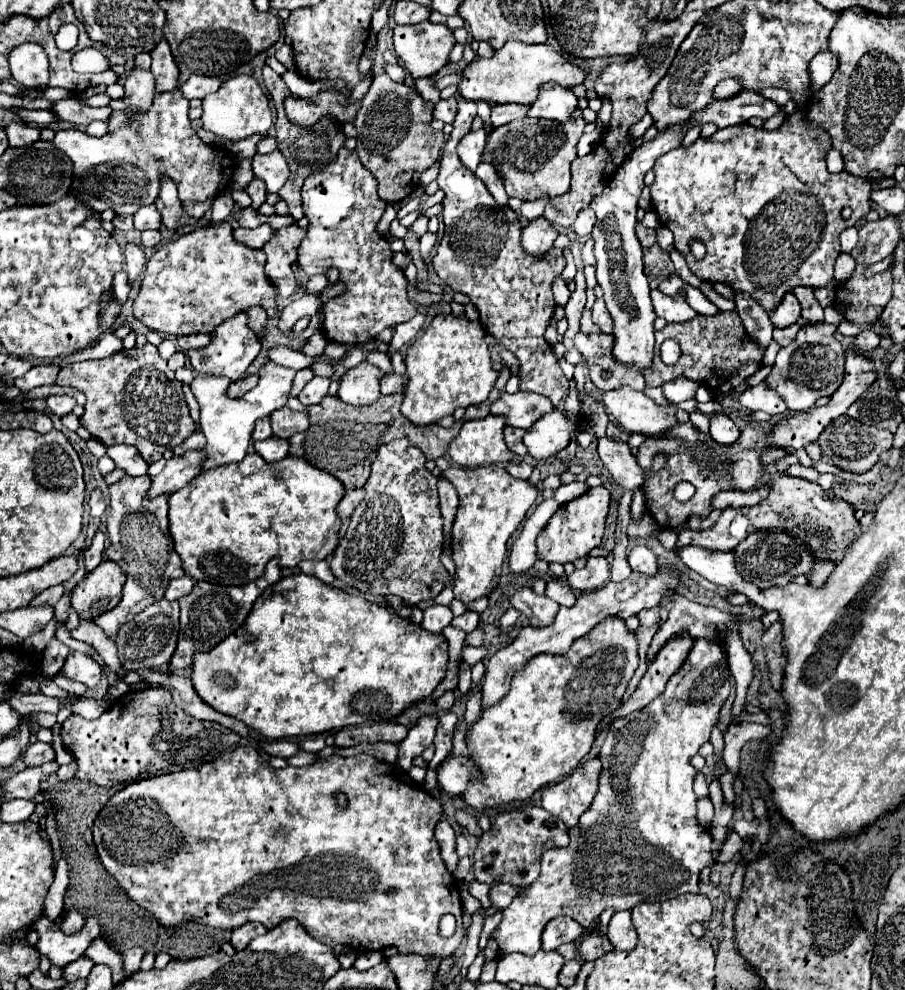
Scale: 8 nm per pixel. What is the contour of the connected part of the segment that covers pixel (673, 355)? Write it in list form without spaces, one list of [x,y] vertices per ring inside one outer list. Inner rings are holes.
[[[665,340],[665,342],[661,344],[661,360],[663,360],[665,364],[675,364],[677,358],[679,358],[679,348],[677,348],[677,344],[675,344],[673,340]]]

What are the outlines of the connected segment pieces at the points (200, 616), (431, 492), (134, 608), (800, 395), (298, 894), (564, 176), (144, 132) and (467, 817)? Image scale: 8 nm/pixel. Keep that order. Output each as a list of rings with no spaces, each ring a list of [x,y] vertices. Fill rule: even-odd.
[[[279,558],[269,560],[263,576],[255,582],[249,582],[245,586],[215,586],[211,582],[197,582],[195,588],[191,590],[191,594],[183,596],[179,600],[181,606],[181,628],[179,628],[179,642],[177,642],[177,650],[173,654],[171,660],[171,668],[187,668],[191,666],[193,652],[207,652],[211,650],[215,644],[219,644],[223,638],[227,638],[231,632],[235,632],[247,618],[247,614],[253,608],[253,602],[257,596],[261,596],[261,592],[279,582],[281,580],[281,566],[279,566]]]
[[[393,440],[389,444],[383,444],[377,452],[377,460],[373,462],[371,476],[365,484],[365,498],[351,514],[347,534],[331,558],[333,574],[365,594],[397,594],[409,606],[417,606],[423,600],[435,598],[447,584],[449,576],[441,564],[439,546],[443,540],[443,518],[439,512],[437,480],[439,478],[423,466],[423,452],[419,452],[419,448],[415,448],[407,440]],[[413,574],[415,582],[409,582]]]
[[[123,476],[119,482],[109,486],[111,512],[107,518],[107,536],[109,536],[111,546],[105,550],[105,554],[109,560],[115,560],[121,564],[121,570],[125,572],[127,582],[123,586],[121,602],[113,610],[97,616],[93,622],[111,640],[115,640],[123,624],[129,624],[139,612],[143,612],[147,606],[163,598],[171,578],[183,576],[181,558],[173,550],[173,542],[167,528],[167,510],[169,510],[167,498],[169,496],[161,494],[155,500],[149,500],[145,496],[149,486],[151,486],[149,476],[139,476],[139,478]]]
[[[823,322],[801,326],[795,342],[779,350],[765,384],[779,392],[779,396],[787,404],[787,410],[803,412],[815,408],[815,402],[821,396],[831,396],[841,386],[843,376],[845,376],[845,348],[835,338],[835,326]]]
[[[237,746],[233,752],[223,754],[215,762],[203,764],[199,770],[189,768],[189,770],[179,770],[179,772],[153,776],[153,778],[147,778],[147,780],[127,784],[123,790],[119,790],[103,806],[103,810],[95,818],[93,842],[97,846],[97,854],[99,854],[101,864],[117,880],[119,888],[123,888],[135,904],[139,904],[145,912],[153,914],[159,920],[159,924],[163,924],[163,926],[193,920],[193,922],[201,922],[201,924],[207,924],[207,926],[213,926],[213,928],[223,928],[223,930],[239,928],[245,922],[259,922],[265,928],[273,928],[281,920],[295,918],[305,926],[305,930],[313,938],[317,938],[319,942],[323,942],[327,946],[347,944],[347,946],[353,946],[353,950],[363,946],[363,948],[359,948],[359,952],[395,946],[399,950],[399,954],[403,954],[403,956],[419,954],[419,956],[447,958],[447,956],[455,954],[455,950],[459,948],[459,944],[463,940],[463,924],[461,924],[463,904],[461,904],[461,898],[459,898],[457,880],[445,868],[439,844],[433,836],[433,828],[441,820],[441,812],[443,812],[441,804],[429,792],[425,792],[419,784],[415,784],[403,768],[399,768],[397,764],[379,762],[373,756],[367,756],[367,754],[359,754],[359,756],[351,756],[351,758],[343,758],[343,756],[333,754],[333,756],[323,758],[317,764],[311,764],[311,766],[303,766],[303,768],[287,766],[287,768],[275,770],[267,760],[261,758],[261,754],[255,748]],[[339,790],[343,790],[349,798],[349,806],[345,810],[339,808],[335,804],[335,798],[333,798],[333,794],[339,792]],[[257,874],[263,874],[263,892],[257,892],[257,900],[219,904],[225,894],[233,894],[237,888],[245,886]],[[387,888],[395,888],[395,892],[385,894]],[[443,914],[453,914],[457,918],[457,930],[451,938],[443,938],[439,934],[439,920],[441,920]]]
[[[577,108],[567,122],[521,118],[505,126],[493,128],[487,136],[483,150],[483,162],[497,162],[497,170],[503,178],[505,190],[511,198],[535,200],[541,196],[559,196],[569,190],[569,166],[577,158],[577,140],[583,134],[585,120]]]
[[[175,88],[171,92],[157,94],[151,110],[143,116],[135,116],[133,120],[127,118],[122,111],[114,111],[108,122],[109,134],[107,136],[95,138],[81,130],[59,130],[55,134],[53,144],[55,144],[55,148],[65,152],[73,162],[75,178],[71,184],[71,192],[83,204],[91,206],[91,210],[103,212],[103,210],[111,208],[115,214],[135,214],[141,206],[153,204],[157,198],[157,192],[159,192],[161,174],[167,174],[175,180],[177,190],[179,190],[179,200],[183,200],[183,202],[185,200],[203,202],[203,200],[207,200],[209,194],[219,194],[221,182],[231,180],[235,158],[227,150],[223,152],[217,146],[215,148],[207,146],[191,128],[191,120],[187,116],[187,112],[189,112],[189,100],[181,94],[179,88]]]
[[[459,812],[457,814],[457,822],[459,822],[459,826],[461,828],[465,828],[471,836],[475,836],[475,838],[479,838],[481,834],[483,834],[483,830],[479,828],[479,824],[477,824],[477,818],[475,816],[471,816],[471,814],[467,814],[467,812]]]

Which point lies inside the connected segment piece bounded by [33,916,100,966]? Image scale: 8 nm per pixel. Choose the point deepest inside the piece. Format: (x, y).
(60, 949)

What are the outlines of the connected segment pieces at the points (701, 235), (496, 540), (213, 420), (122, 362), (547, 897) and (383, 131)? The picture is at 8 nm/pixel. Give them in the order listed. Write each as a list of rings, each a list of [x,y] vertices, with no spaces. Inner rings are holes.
[[[799,102],[797,110],[789,114],[777,130],[735,124],[735,128],[717,130],[709,138],[697,138],[687,148],[679,146],[663,154],[655,162],[651,204],[661,224],[673,232],[675,250],[685,256],[689,270],[697,278],[705,282],[725,282],[735,292],[749,292],[771,312],[795,286],[823,288],[835,280],[833,264],[841,254],[839,234],[855,226],[871,210],[871,184],[867,178],[857,178],[849,172],[827,172],[825,156],[831,148],[831,136],[807,120],[807,104]],[[843,206],[851,206],[851,220],[839,220]],[[693,238],[703,240],[707,246],[703,260],[695,260],[689,250]]]
[[[449,466],[441,478],[451,482],[459,494],[459,508],[453,524],[453,562],[455,584],[453,594],[463,604],[489,596],[499,580],[503,558],[507,554],[507,540],[525,518],[527,510],[537,498],[537,488],[527,480],[513,478],[503,466],[459,468]]]
[[[267,362],[259,370],[259,384],[239,400],[231,400],[227,396],[227,380],[225,378],[209,378],[207,376],[207,378],[197,378],[193,382],[191,390],[193,390],[193,394],[201,406],[199,426],[207,438],[207,444],[203,446],[203,452],[207,458],[201,464],[201,474],[211,470],[211,468],[223,466],[223,464],[241,462],[245,458],[247,446],[251,442],[251,432],[253,432],[255,420],[269,416],[273,410],[279,410],[287,404],[293,376],[295,376],[295,370]]]
[[[153,344],[121,350],[101,360],[67,364],[59,370],[57,384],[79,388],[87,396],[81,424],[93,438],[101,440],[105,446],[131,444],[147,464],[161,460],[163,452],[173,450],[195,432],[183,384],[167,368],[167,362]]]
[[[695,638],[687,662],[677,674],[669,678],[665,692],[639,712],[617,718],[611,724],[599,754],[603,770],[593,806],[581,816],[579,824],[569,830],[569,846],[543,852],[541,876],[529,888],[521,888],[521,894],[515,896],[515,900],[503,910],[503,920],[493,932],[499,942],[499,958],[507,952],[533,956],[541,948],[539,938],[543,928],[557,916],[569,916],[577,920],[587,932],[591,932],[591,928],[597,924],[597,918],[607,908],[613,908],[615,912],[631,910],[639,902],[663,902],[681,894],[699,892],[699,874],[713,862],[713,840],[695,818],[697,796],[693,794],[693,782],[697,770],[689,760],[709,740],[719,710],[729,696],[729,688],[731,672],[719,642]]]
[[[375,74],[353,124],[357,130],[355,152],[361,164],[377,178],[379,196],[385,202],[397,204],[409,198],[417,190],[421,174],[437,162],[445,136],[431,128],[431,120],[433,104],[425,102],[417,90],[393,82],[387,74]]]

